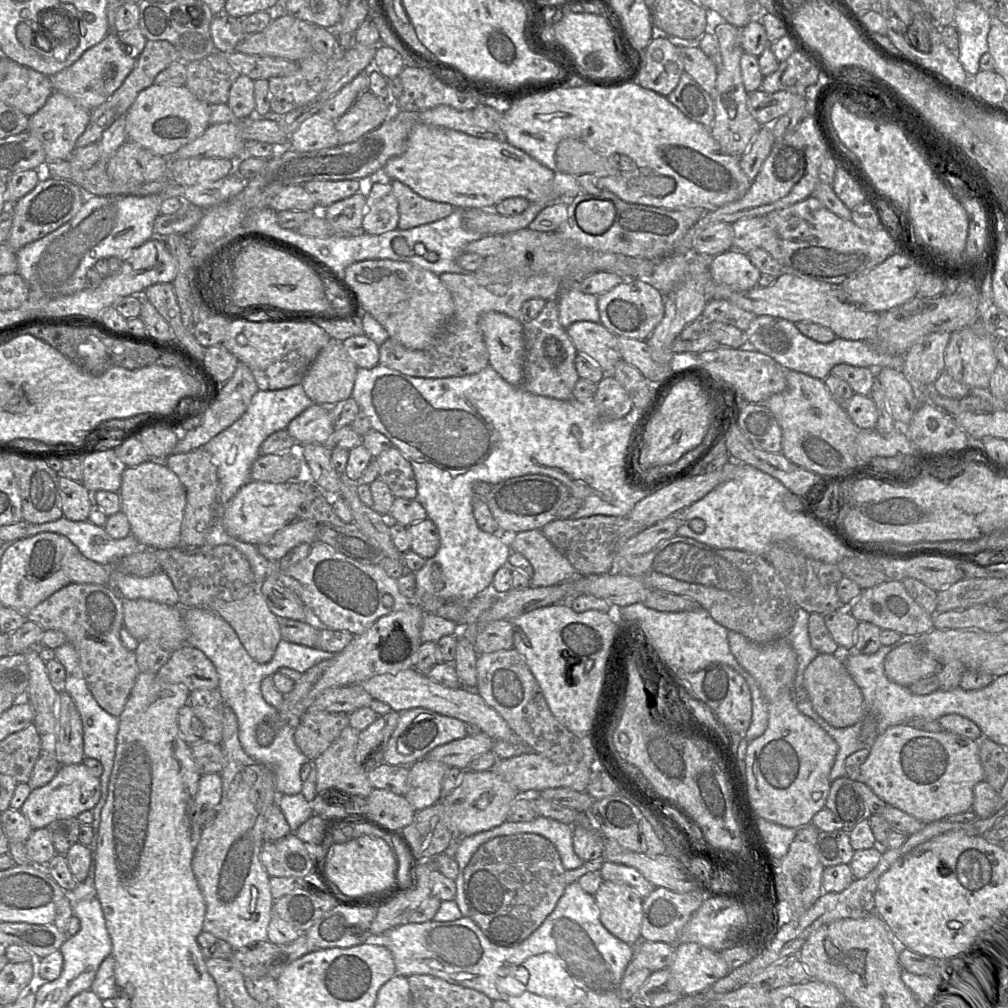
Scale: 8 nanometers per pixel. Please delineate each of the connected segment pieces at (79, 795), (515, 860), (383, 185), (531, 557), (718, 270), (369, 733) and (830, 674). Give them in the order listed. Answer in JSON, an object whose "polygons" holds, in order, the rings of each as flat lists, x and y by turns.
{"polygons":[[[82,763,61,765,50,782,32,789,20,811,33,829,45,828,55,820,76,818,80,813,92,810,100,798,100,777,93,776]],[[539,834,495,837,478,848,464,869,469,917,492,943,515,946,554,910,567,886,565,871,553,843]],[[381,179,373,184,366,200,362,232,381,235,398,226,399,205,390,180]],[[533,529,517,533,510,540,512,551,523,555,533,567,533,576,530,579,530,587,548,587,558,585,573,579,576,571,567,558,545,537,541,529]],[[730,249,708,260,709,276,717,283,725,284,737,290,749,290,758,285,761,272,752,264,747,253]],[[391,710,378,716,371,725,360,732,355,758,364,770,372,770,383,762,385,748,398,720,399,712]],[[818,654,814,658,804,672,803,688,808,692,814,710,832,727,849,727,864,718,862,691,834,654]]]}

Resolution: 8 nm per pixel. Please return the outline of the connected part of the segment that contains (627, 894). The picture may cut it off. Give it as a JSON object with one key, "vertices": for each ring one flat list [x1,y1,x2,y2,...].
{"vertices":[[602,881,594,894,600,921,615,937,636,945,641,939,642,898,630,886]]}

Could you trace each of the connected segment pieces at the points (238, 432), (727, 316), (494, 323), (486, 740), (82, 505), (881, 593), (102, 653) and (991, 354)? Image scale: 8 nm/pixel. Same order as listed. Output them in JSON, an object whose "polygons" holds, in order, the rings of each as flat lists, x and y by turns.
{"polygons":[[[301,384,293,385,291,387,280,389,280,390,258,390,257,393,252,397,244,414,235,421,231,426,214,436,209,442,207,442,202,449,209,452,214,459,214,463,218,469,219,478,219,491,218,491,218,512,217,516,213,519,212,525,206,536,205,545,207,546,218,546,228,544,238,549,248,560,252,572,257,582,257,590,259,585,272,571,274,562,268,561,263,555,261,555,256,545,239,541,230,536,224,529,223,526,223,511,225,505,231,500,231,498,237,493,237,491,251,480,250,471,255,460,260,456,259,450,261,444,271,434,286,429,289,423,301,414,304,410,310,407,314,402,307,396,304,388]],[[709,299,703,309,702,317,708,322,728,324,745,332,756,315,730,301]],[[487,312,479,325,489,364,507,383,520,386,525,360,523,324,503,313]],[[481,732,475,736,466,735,462,739,453,740,438,746,425,756,426,759,439,761,448,767,469,770,469,763,476,756,492,751,493,739]],[[59,474,61,509,63,516,72,521,86,521,93,504,92,494,81,482]],[[886,581,863,589,860,596,848,606,848,611,859,621,869,622,882,630,890,629,902,635,921,635,934,629,933,617,908,594,902,581]],[[70,583,34,607,26,618,39,624,44,630,58,630,67,637,68,643,78,653,84,679,93,697,105,711,119,717,140,672,135,652,124,647,120,639,120,630,123,627,123,608,122,599,116,590,109,584]],[[964,327,950,335,945,350,945,371,970,388,988,388,998,366,994,339]]]}

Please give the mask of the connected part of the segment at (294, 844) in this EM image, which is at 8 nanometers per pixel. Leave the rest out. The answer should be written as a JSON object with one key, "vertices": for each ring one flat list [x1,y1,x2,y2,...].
{"vertices":[[290,833,275,842,263,842,260,861,270,877,305,877,315,871,303,842]]}

